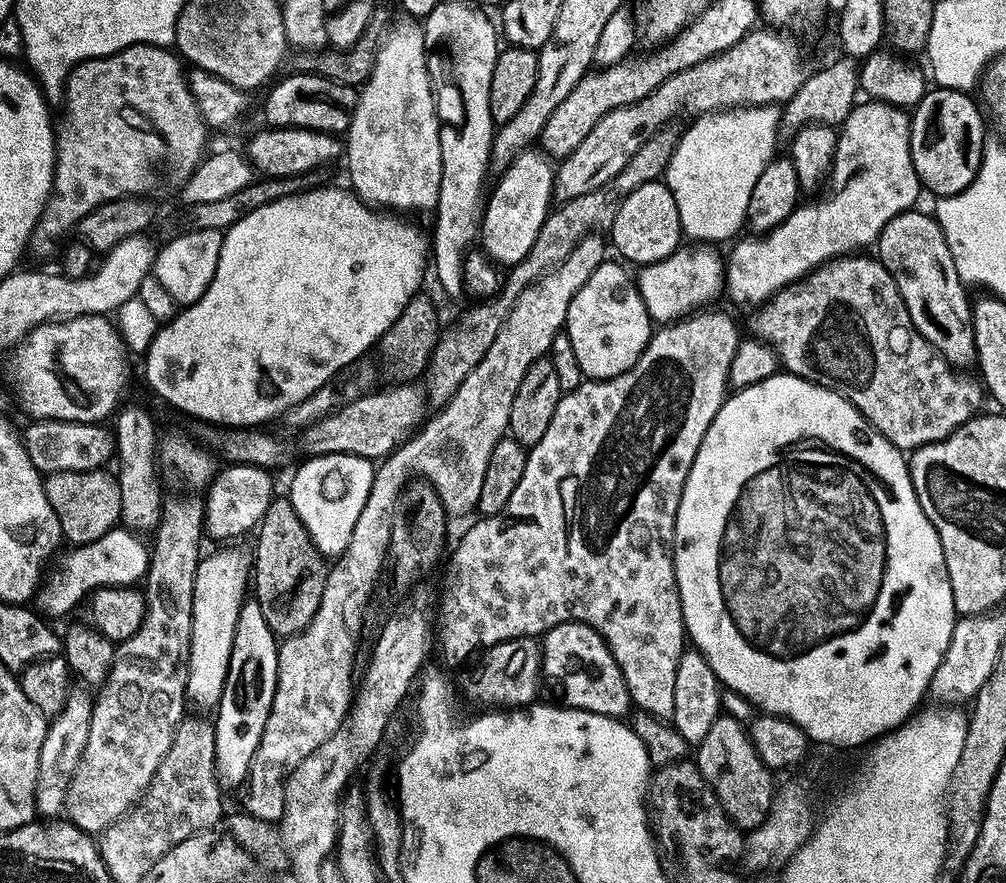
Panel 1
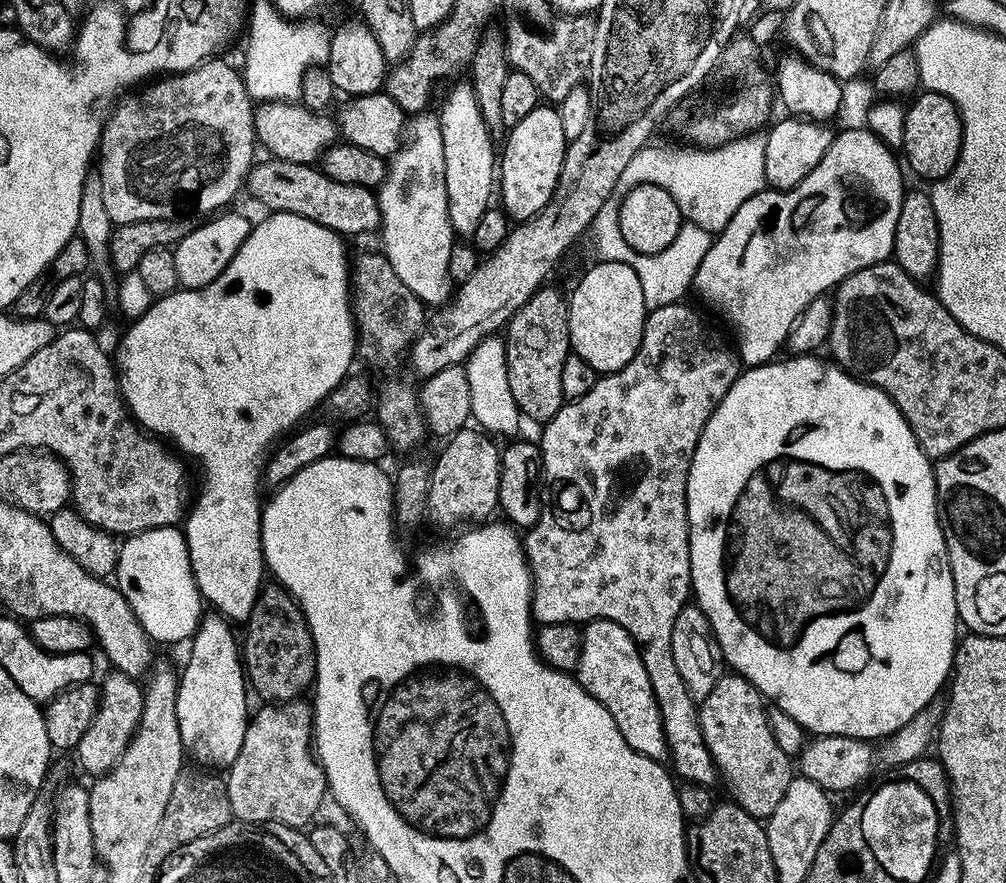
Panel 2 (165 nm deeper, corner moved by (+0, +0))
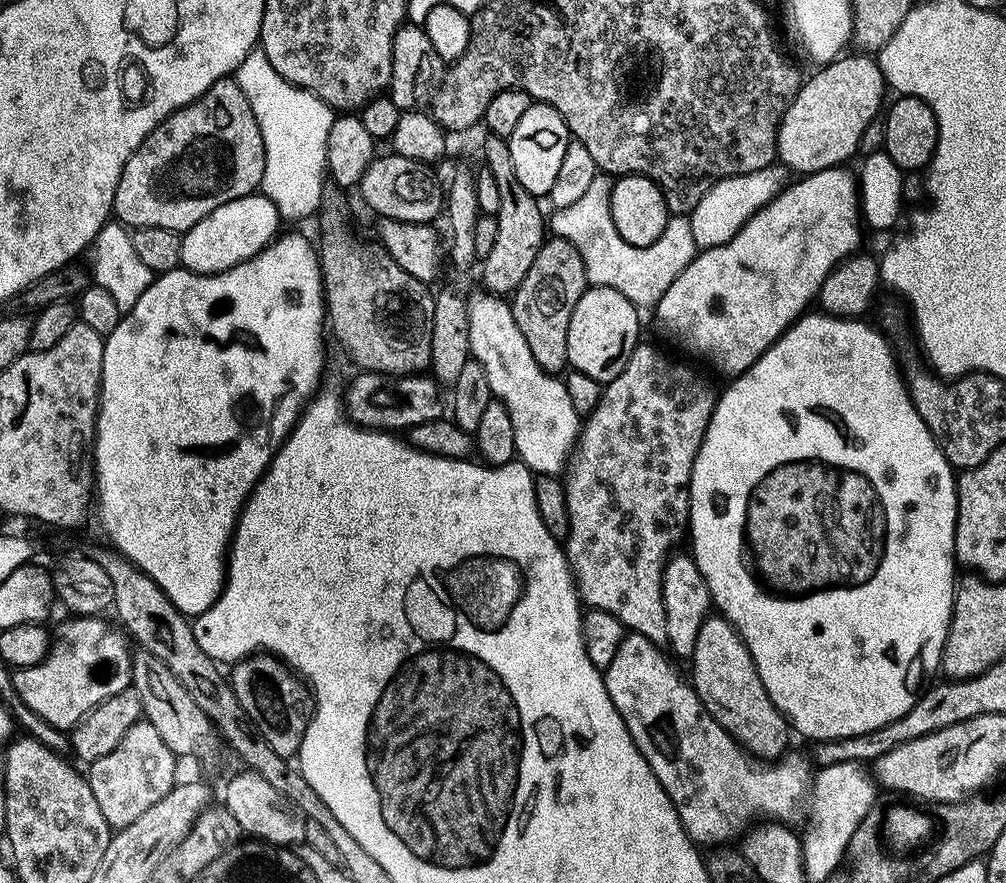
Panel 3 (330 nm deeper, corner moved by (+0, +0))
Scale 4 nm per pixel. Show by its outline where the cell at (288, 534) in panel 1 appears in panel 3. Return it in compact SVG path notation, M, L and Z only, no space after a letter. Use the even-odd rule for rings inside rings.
M253 654L243 660L235 661L231 668L230 683L232 690L252 725L258 726L258 730L262 732L262 736L276 754L285 758L295 757L302 746L304 735L314 711L314 697L309 685L297 676L284 661L277 660L271 654Z

